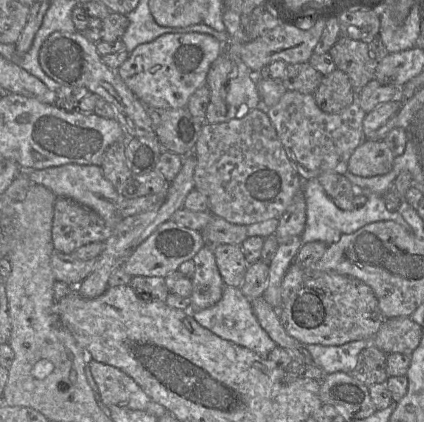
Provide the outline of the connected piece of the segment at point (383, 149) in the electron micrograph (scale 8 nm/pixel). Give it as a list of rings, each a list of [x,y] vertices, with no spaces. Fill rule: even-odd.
[[[364,140],[351,154],[348,171],[356,176],[387,174],[393,167],[394,155],[384,140]]]

